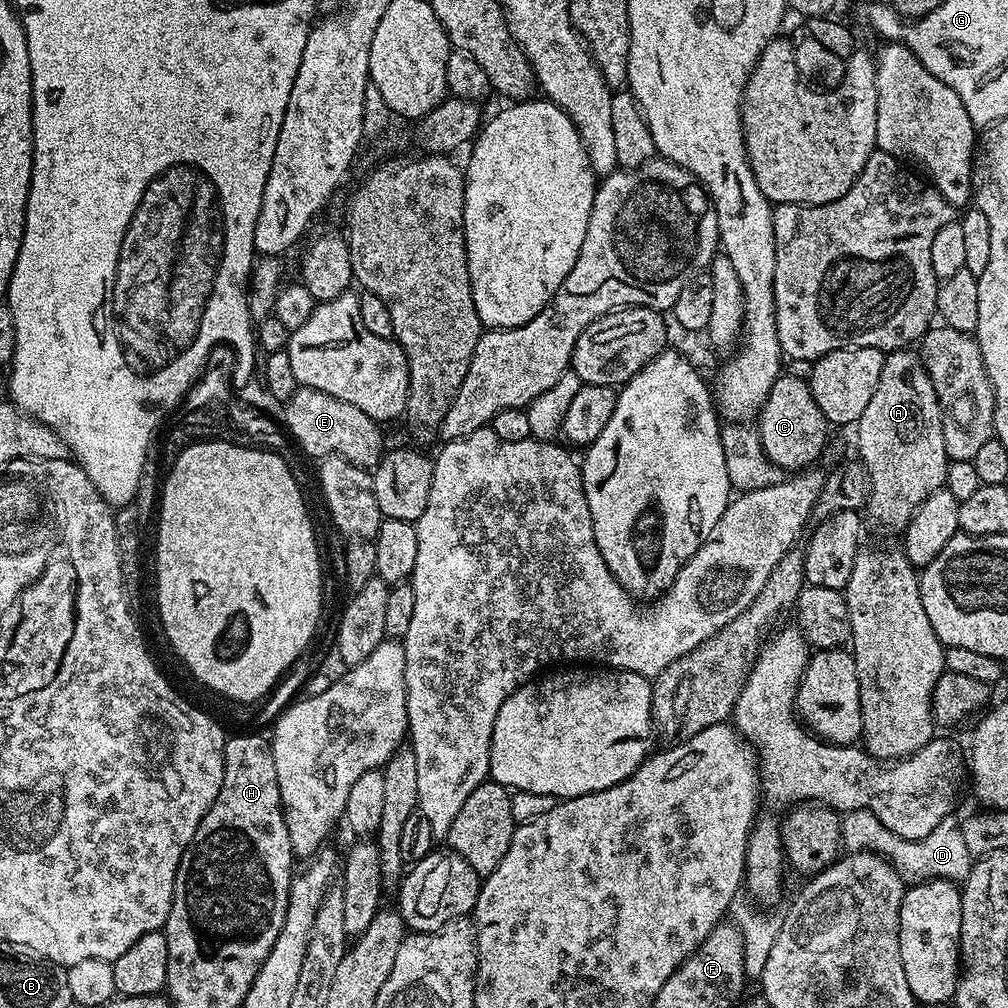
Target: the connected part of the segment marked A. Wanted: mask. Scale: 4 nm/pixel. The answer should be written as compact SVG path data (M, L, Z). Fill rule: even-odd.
M897 350L884 357L882 375L870 398L866 410L862 410L854 425L856 444L860 447L859 463L868 482L866 516L888 532L903 533L922 501L937 488L944 487L946 470L950 463L946 454L946 438L942 434L942 410L930 374L924 369L924 361L912 350Z

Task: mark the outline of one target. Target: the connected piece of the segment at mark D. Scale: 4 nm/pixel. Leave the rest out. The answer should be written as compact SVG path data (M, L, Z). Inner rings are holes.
M859 808L857 812L843 813L840 838L848 852L876 852L883 856L908 886L921 884L923 880L963 882L974 863L970 850L966 850L960 825L952 818L938 822L938 826L934 826L926 838L903 840L898 834L886 830L886 826L882 826L882 822L878 822L878 818L868 809Z

